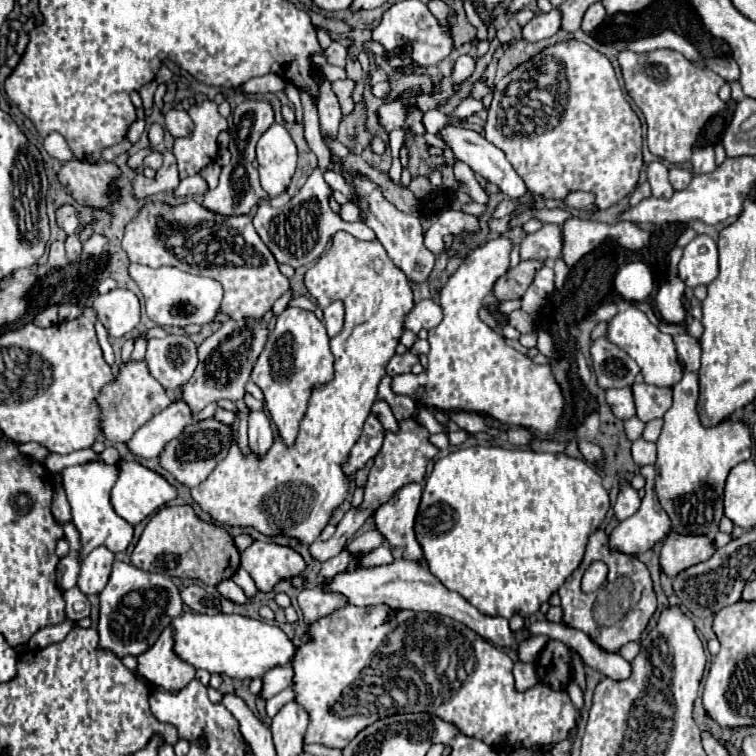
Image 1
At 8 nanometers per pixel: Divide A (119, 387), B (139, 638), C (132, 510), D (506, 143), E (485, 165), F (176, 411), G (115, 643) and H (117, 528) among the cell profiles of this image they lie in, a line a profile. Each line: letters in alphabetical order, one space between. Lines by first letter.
A
B G
C
D
E
F
H

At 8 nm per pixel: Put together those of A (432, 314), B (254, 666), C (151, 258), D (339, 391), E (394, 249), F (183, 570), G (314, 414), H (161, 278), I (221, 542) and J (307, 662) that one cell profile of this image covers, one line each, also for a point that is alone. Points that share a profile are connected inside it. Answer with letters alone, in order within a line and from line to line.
A
B
C
D G
E
F I
H
J

